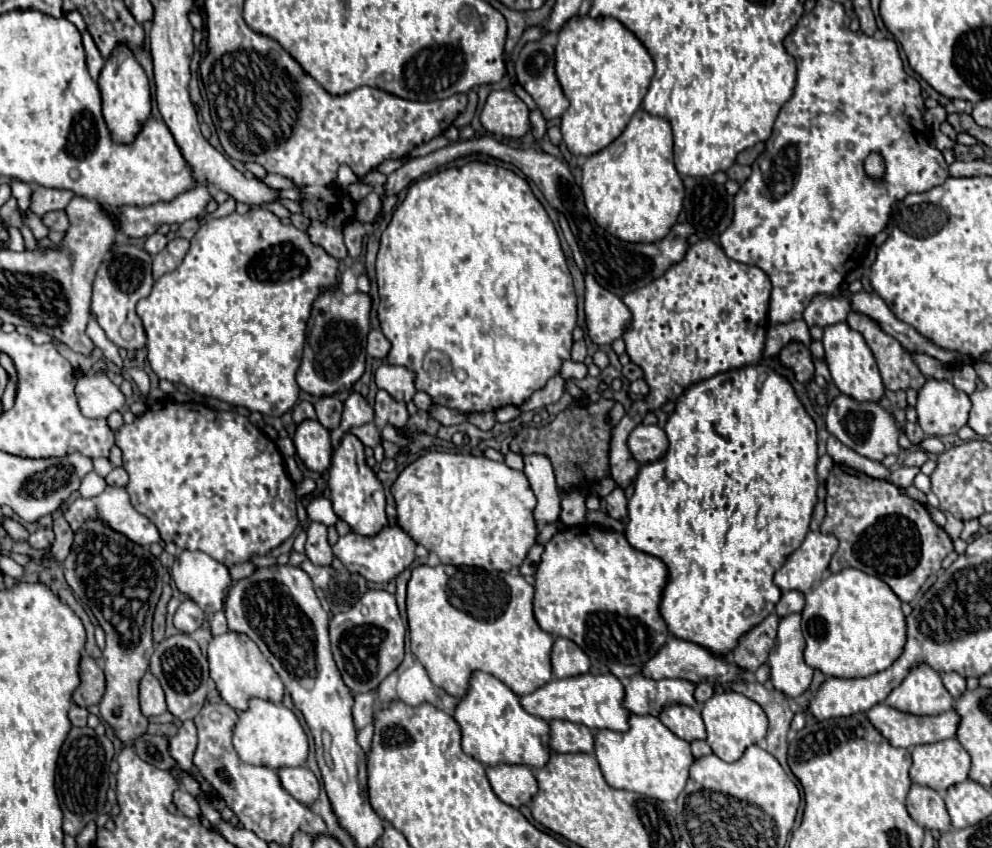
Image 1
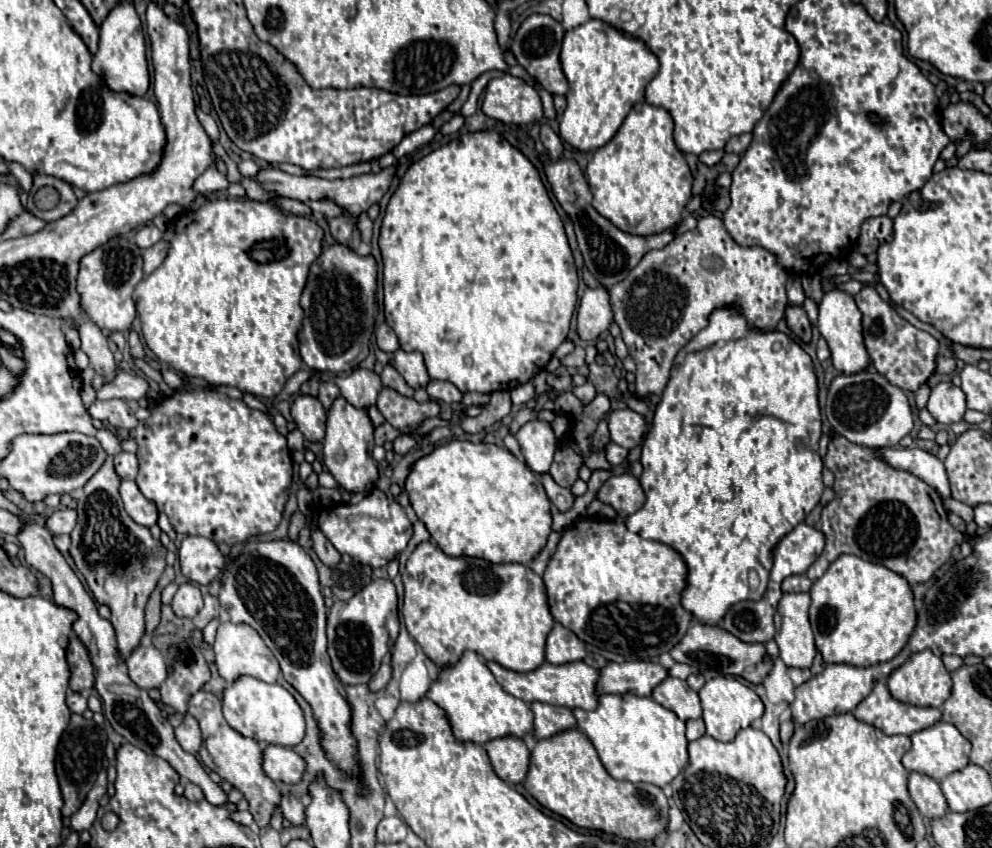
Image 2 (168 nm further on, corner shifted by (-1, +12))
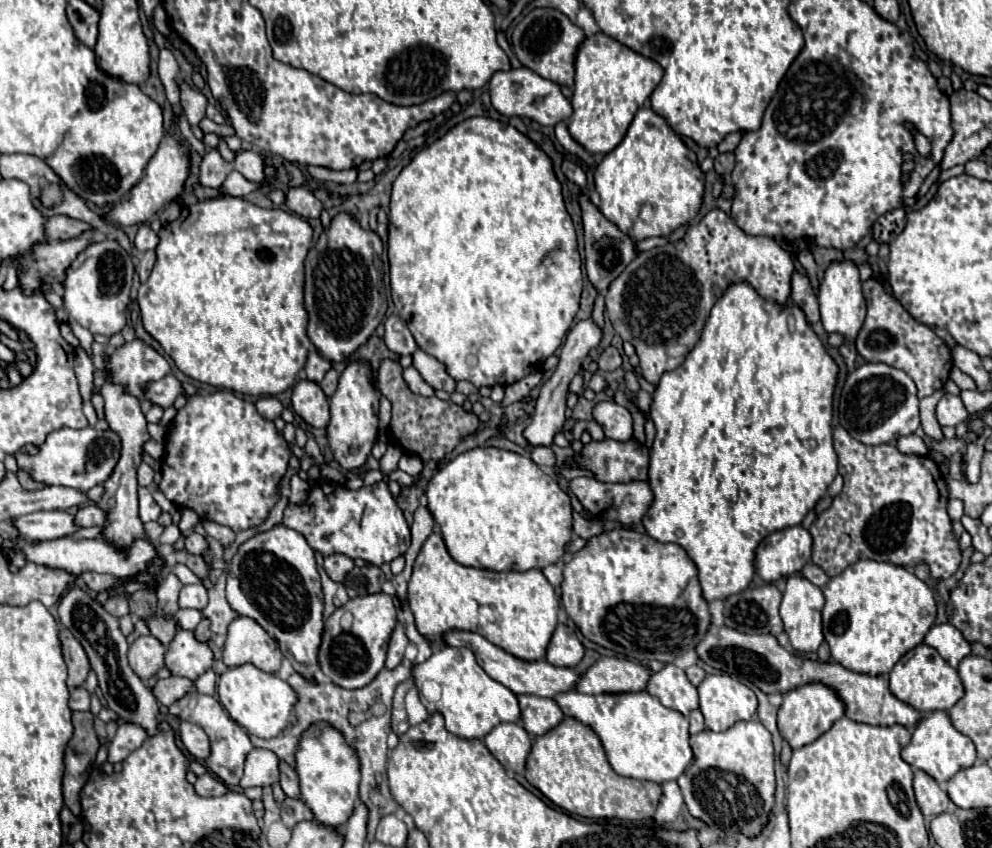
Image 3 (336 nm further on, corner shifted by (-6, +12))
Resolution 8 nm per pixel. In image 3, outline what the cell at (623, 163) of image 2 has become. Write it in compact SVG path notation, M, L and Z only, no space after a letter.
M639 109L623 141L595 169L601 213L635 241L667 237L691 221L703 199L705 175L681 137L653 109Z

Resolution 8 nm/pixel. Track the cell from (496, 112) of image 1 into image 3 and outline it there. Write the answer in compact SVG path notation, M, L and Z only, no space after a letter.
M509 69L497 71L489 81L489 93L493 107L507 117L529 117L541 125L555 125L559 121L567 121L571 115L571 103L563 97L557 83L539 77L531 69Z

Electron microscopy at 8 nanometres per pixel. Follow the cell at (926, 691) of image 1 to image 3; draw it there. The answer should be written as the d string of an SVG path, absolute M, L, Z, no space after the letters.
M921 643L913 647L891 671L891 681L889 681L891 693L915 707L917 711L931 713L931 711L949 711L961 697L963 697L963 683L959 679L957 669L953 669L933 647Z

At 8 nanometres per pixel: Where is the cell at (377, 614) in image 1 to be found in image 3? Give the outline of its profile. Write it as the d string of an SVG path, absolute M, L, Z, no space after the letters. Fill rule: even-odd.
M379 591L365 597L349 599L345 605L335 609L335 613L325 621L323 641L319 647L319 665L321 671L343 689L365 687L373 677L383 669L389 637L397 623L397 609L393 597ZM345 613L351 613L351 627L343 627Z

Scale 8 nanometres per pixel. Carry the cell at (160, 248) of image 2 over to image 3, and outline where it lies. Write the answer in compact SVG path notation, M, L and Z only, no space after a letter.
M147 251L147 253L143 255L143 259L141 259L139 267L137 267L137 273L139 273L139 279L141 279L141 283L145 283L145 281L147 281L147 277L149 277L149 273L151 273L151 269L153 269L155 261L157 261L157 255L155 255L155 251Z

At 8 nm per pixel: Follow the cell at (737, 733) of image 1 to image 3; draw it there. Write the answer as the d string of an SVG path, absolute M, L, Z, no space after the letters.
M707 675L697 691L705 727L711 731L727 731L737 721L751 721L757 713L755 693L729 675Z

